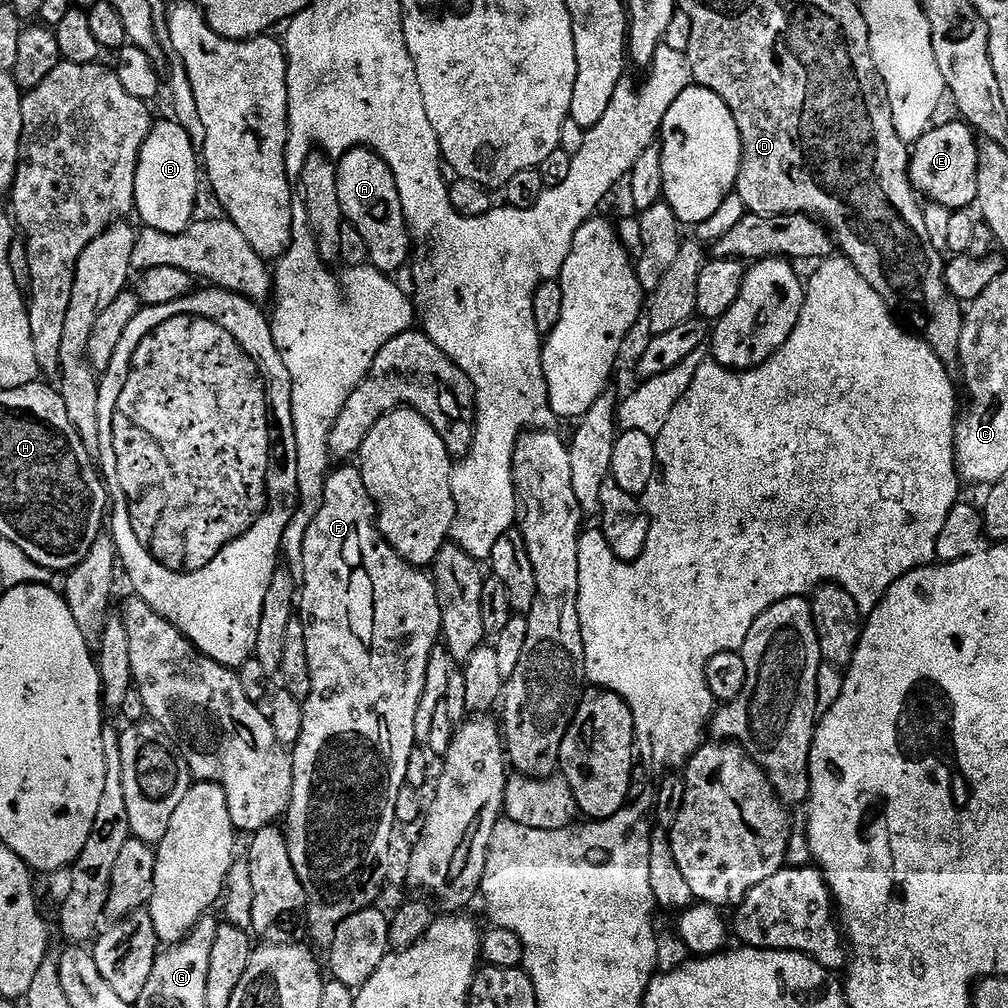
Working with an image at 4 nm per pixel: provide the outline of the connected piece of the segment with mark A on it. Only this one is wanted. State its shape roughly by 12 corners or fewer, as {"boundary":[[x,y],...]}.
{"boundary":[[339,157],[338,202],[368,263],[396,274],[410,233],[390,166]]}

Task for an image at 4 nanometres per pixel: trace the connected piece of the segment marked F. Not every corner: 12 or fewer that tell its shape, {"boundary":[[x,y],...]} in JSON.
{"boundary":[[356,466],[302,542],[302,916],[373,907],[442,636]]}

